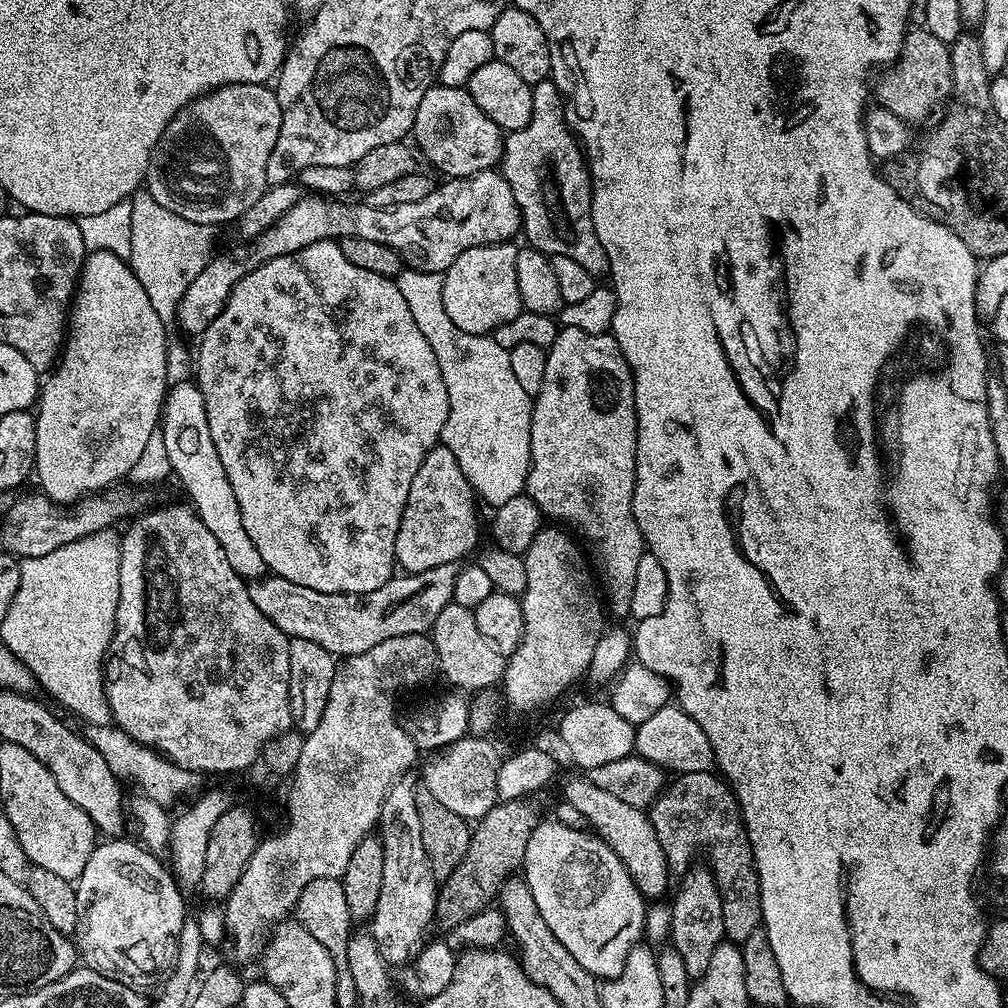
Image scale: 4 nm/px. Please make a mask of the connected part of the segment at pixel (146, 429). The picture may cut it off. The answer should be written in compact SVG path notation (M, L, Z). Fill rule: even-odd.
M89 251L85 255L84 264L80 268L80 278L76 282L76 291L72 297L68 313L66 339L62 355L59 357L54 371L47 377L49 380L45 379L43 381L38 393L38 403L34 408L36 417L36 466L34 476L35 479L40 479L39 491L50 497L56 504L71 506L91 497L93 494L103 492L105 488L119 485L127 477L128 472L134 466L134 462L138 462L142 450L146 450L146 442L150 442L150 438L157 435L162 424L164 398L168 395L170 387L170 381L166 374L166 358L168 357L170 337L168 337L168 332L164 328L167 328L165 320L158 318L158 310L154 310L154 306L150 306L150 298L147 296L146 290L142 290L142 282L138 282L132 265L128 263L127 259L119 257L118 254L103 251Z

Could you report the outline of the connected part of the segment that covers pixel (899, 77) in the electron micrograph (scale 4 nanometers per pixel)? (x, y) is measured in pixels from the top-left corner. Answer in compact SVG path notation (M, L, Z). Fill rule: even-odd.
M923 26L909 27L904 34L900 57L884 74L874 84L875 103L890 110L890 114L898 114L898 118L905 120L910 126L924 124L927 120L935 121L945 111L944 103L953 95L949 45L942 42L942 38L934 38L934 34L930 34Z

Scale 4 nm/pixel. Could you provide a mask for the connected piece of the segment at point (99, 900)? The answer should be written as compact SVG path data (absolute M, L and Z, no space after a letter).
M108 838L103 842L97 843L94 851L90 854L90 862L86 862L86 870L82 870L79 880L75 881L76 897L78 898L78 910L80 911L80 922L78 925L78 952L82 957L83 963L95 972L101 972L103 976L109 976L112 980L122 982L128 988L145 990L144 988L155 989L163 984L175 966L175 956L178 954L179 931L182 930L183 918L186 913L184 907L185 893L181 891L172 877L172 873L162 863L159 864L157 857L149 852L147 848L141 846L135 839L129 838Z

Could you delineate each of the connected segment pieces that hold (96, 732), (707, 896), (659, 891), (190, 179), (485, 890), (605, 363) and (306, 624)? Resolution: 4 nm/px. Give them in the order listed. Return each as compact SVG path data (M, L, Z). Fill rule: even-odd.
M90 724L83 729L82 735L94 746L94 750L98 750L98 754L102 754L106 766L110 766L110 770L117 778L124 782L129 780L139 795L150 798L158 804L172 806L175 800L190 795L196 788L197 773L178 766L173 760L167 760L155 748L147 748L146 745L127 736L121 728L112 724L106 726Z
M707 866L689 867L679 877L680 889L672 900L672 940L670 947L682 954L682 963L686 966L686 974L690 978L700 976L710 963L710 954L725 939L722 922L722 900L716 880L712 877L712 869Z
M583 775L565 782L563 799L575 806L585 816L588 828L606 841L618 858L622 858L634 886L645 898L660 896L667 890L670 877L668 859L658 842L658 834L654 834L652 817L645 809L622 802L622 798L602 790L602 786L594 786Z
M267 83L223 84L192 100L166 126L148 163L146 191L166 210L199 224L239 221L270 187L266 162L278 142L282 106Z
M528 798L500 800L471 829L470 846L462 862L439 885L436 893L436 920L445 930L458 927L488 908L499 897L500 887L523 865L526 842L530 842L530 834L538 823L532 802Z
M561 327L546 351L546 378L542 378L542 390L538 390L532 401L526 495L547 519L548 516L552 519L549 521L567 526L579 537L602 585L602 596L611 615L613 612L627 617L638 561L646 555L646 545L632 509L636 485L636 403L632 371L618 342L608 332L586 334L586 330Z
M443 564L421 572L396 574L386 586L372 586L362 594L311 590L280 576L269 575L253 581L248 593L254 606L289 639L304 638L337 658L347 658L374 650L378 642L386 642L388 638L427 633L434 626L434 618L438 618L438 610L452 603L454 582L459 573L456 564Z

